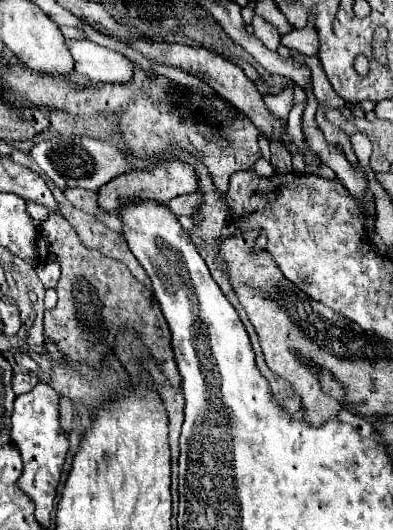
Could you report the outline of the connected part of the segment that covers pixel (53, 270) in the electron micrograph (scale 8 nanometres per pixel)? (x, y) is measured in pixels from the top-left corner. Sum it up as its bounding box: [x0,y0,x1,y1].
[35,262,61,288]

